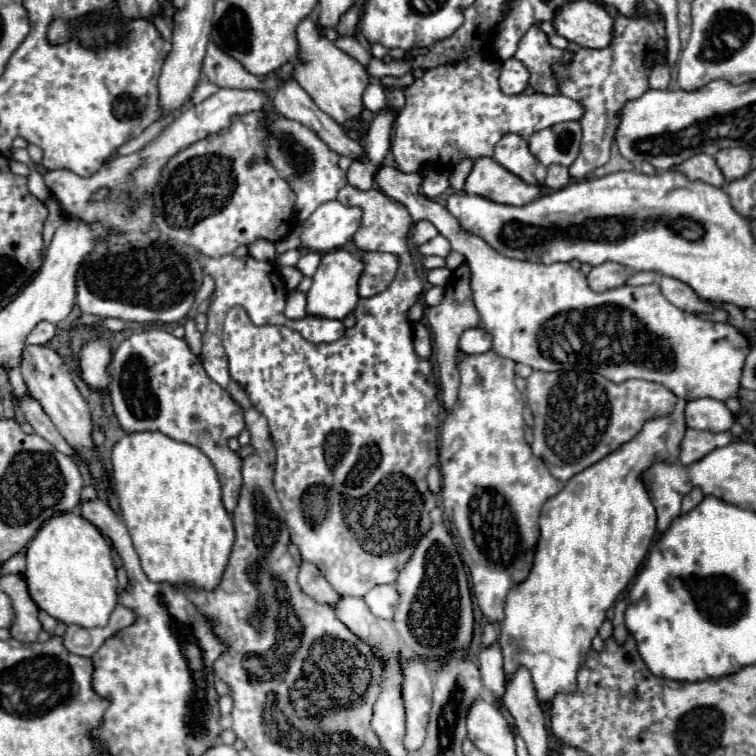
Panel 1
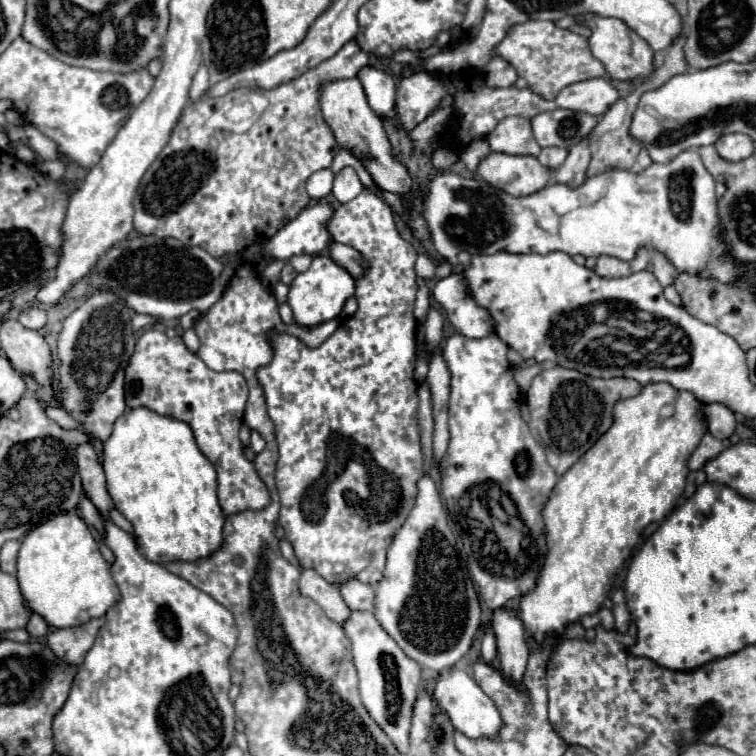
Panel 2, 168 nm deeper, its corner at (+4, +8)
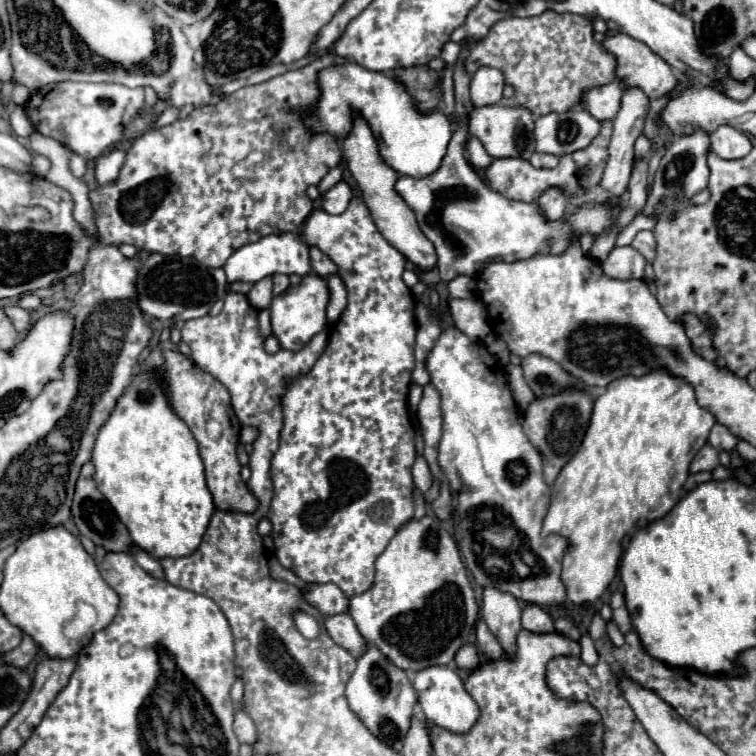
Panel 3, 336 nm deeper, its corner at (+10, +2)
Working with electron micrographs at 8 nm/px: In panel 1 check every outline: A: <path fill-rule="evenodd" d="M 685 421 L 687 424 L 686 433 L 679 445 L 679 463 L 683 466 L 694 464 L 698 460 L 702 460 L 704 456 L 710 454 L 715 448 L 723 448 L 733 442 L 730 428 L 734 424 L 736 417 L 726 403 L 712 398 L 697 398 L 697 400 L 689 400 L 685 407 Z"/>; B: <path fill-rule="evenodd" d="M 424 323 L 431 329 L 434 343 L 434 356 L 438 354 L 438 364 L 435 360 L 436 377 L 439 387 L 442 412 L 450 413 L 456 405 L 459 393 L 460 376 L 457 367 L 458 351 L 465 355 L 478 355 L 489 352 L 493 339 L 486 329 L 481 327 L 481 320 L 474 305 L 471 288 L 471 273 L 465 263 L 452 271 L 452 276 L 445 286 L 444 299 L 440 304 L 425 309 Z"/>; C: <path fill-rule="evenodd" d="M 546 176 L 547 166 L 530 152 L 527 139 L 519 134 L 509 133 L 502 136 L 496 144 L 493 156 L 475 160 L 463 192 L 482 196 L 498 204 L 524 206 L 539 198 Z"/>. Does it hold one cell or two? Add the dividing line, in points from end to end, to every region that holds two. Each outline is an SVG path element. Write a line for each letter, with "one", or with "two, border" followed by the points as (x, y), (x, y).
A: two, border (687, 428), (692, 427), (711, 432), (729, 431)
B: two, border (480, 327), (469, 327), (459, 337), (459, 349)
C: two, border (491, 157), (503, 167), (519, 175), (526, 182), (542, 185)

